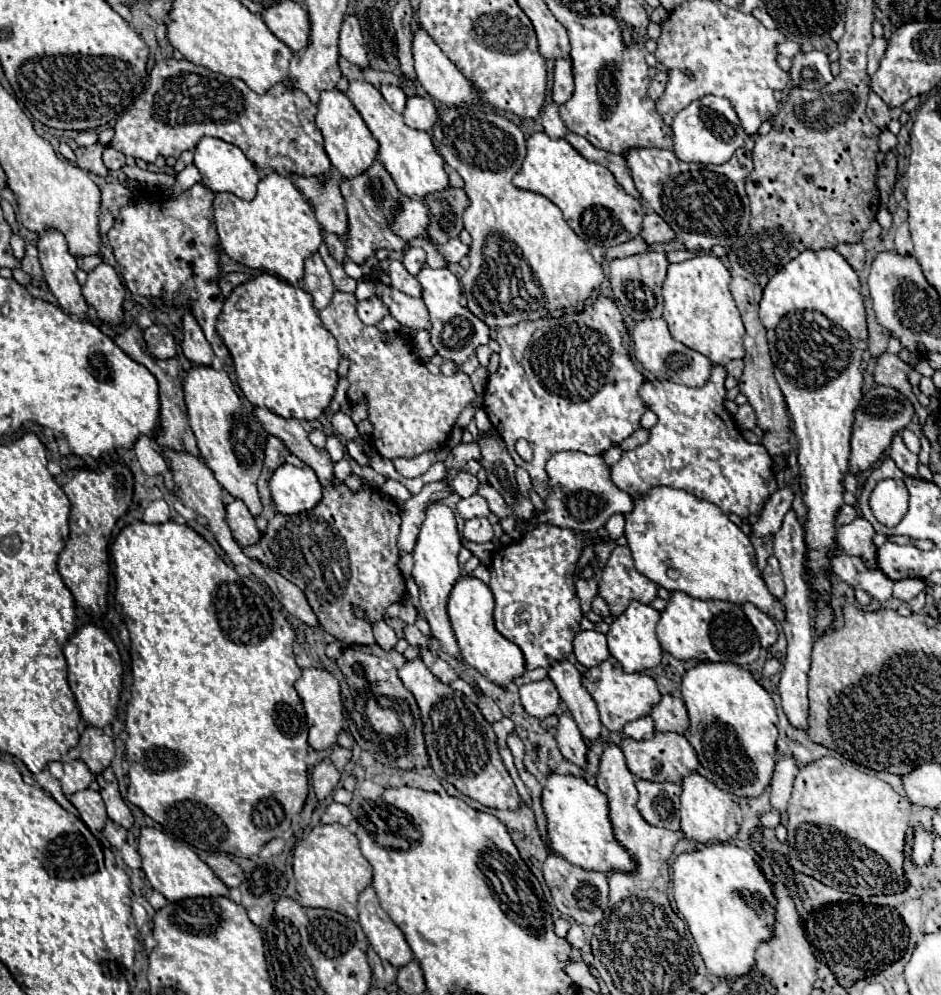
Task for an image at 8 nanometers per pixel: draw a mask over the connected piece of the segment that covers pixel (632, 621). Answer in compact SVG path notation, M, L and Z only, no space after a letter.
M631 601L629 607L615 617L611 623L611 629L607 633L609 641L609 653L619 661L625 673L641 673L645 669L653 669L661 663L661 645L655 637L655 627L659 621L659 611L655 611L649 605L643 605L639 601Z

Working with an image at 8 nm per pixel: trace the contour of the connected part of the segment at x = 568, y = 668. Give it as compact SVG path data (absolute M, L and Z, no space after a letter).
M557 661L549 667L549 677L557 685L561 701L571 711L579 731L585 739L597 739L601 733L599 711L587 689L581 685L581 673L575 669L573 663Z

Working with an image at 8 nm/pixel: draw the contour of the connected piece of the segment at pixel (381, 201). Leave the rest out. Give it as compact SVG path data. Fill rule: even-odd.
M375 161L361 177L353 179L343 179L341 181L341 193L345 197L345 207L347 207L347 217L349 217L349 239L345 241L347 247L347 257L353 259L357 265L363 265L365 259L373 257L375 251L387 247L393 251L405 251L407 243L393 235L387 227L389 217L393 217L399 201L399 191L391 179L391 175L381 167L379 161Z

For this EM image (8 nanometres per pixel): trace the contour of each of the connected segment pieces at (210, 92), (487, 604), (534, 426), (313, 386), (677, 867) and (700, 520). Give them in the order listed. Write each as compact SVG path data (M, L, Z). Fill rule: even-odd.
M187 59L157 61L149 77L147 91L115 123L111 147L123 155L147 163L153 163L157 155L179 157L183 151L193 151L207 135L237 145L255 167L269 173L315 175L323 177L323 183L333 175L321 131L315 125L317 107L299 89L275 83L267 93L257 95L241 79L229 79Z
M461 575L449 593L447 615L449 615L453 635L459 643L463 659L471 667L475 667L481 675L485 675L489 681L493 681L495 685L507 687L515 677L523 675L525 659L523 659L521 649L517 645L513 645L509 639L505 639L495 629L493 607L495 607L495 601L493 601L491 589L483 581L471 577L471 575Z
M599 295L589 307L575 315L563 317L543 317L539 321L521 321L513 327L497 329L497 343L501 345L499 357L501 365L497 373L489 375L483 409L489 415L493 427L503 437L513 461L517 467L523 467L535 491L545 497L547 495L547 473L545 463L557 451L583 451L587 455L599 455L613 445L619 445L625 437L639 429L639 419L645 413L645 405L639 399L637 391L645 381L643 375L635 369L629 359L629 335L623 323L623 317L617 305ZM517 439L527 439L533 451L533 459L527 463L515 451Z
M261 273L233 289L217 319L217 333L231 353L237 373L237 385L255 407L265 407L283 419L311 421L319 419L329 407L337 387L337 367L341 361L335 337L323 327L313 299L277 275Z
M707 843L691 853L677 855L673 861L673 899L689 925L689 931L699 947L707 969L713 975L729 979L739 977L741 973L749 973L755 961L753 953L757 945L771 937L771 925L775 924L777 905L771 885L765 881L765 877L761 877L755 855L749 849L731 843Z
M651 487L633 501L633 511L625 515L625 537L633 555L635 569L667 591L683 591L695 599L723 599L731 603L755 603L763 613L771 613L779 621L785 617L783 605L767 589L755 563L755 551L749 537L729 521L729 517L713 503L693 497L687 491L673 487Z

